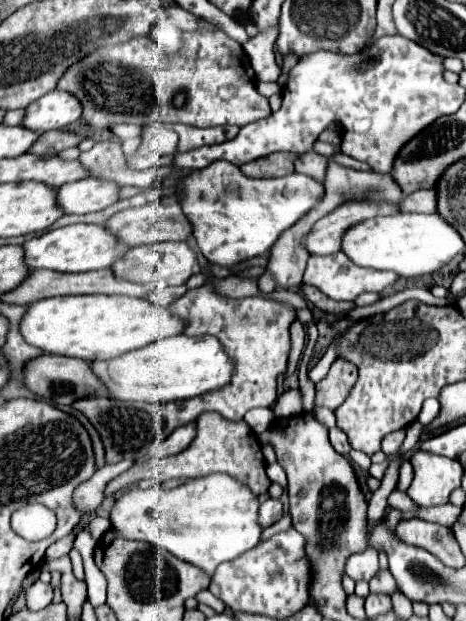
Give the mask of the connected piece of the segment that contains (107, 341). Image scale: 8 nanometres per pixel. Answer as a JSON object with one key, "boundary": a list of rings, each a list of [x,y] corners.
{"boundary":[[[85,295],[85,297],[55,297],[35,301],[27,307],[19,331],[23,339],[51,355],[79,357],[85,361],[113,359],[125,351],[145,347],[157,339],[179,335],[185,323],[145,299],[127,295]]]}

